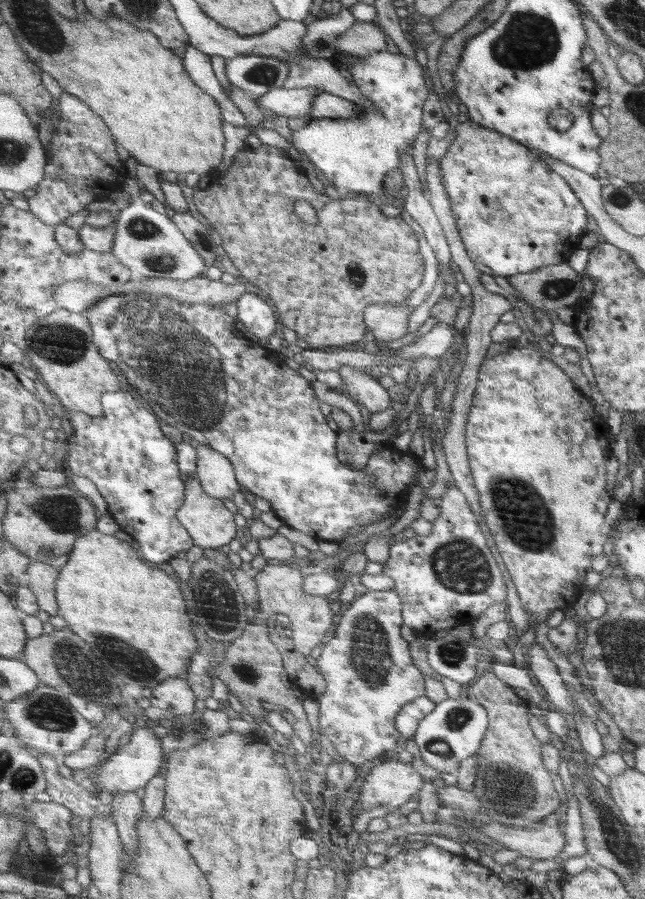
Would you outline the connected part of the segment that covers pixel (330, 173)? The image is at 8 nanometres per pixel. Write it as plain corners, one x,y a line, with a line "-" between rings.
394,48
360,56
360,59
343,57
339,53
332,60
343,64
350,71
353,83
377,109
375,112
370,109
364,110
361,119
310,118
302,129
292,133
293,141
290,148
296,148
305,153
315,168
320,169
325,178
333,182
336,187
344,186
351,192
357,193
385,194
385,178
403,164
403,157
410,154
408,147
413,147
413,142
419,136
420,126
422,126
423,106
428,98
422,65
416,58
400,56
400,52

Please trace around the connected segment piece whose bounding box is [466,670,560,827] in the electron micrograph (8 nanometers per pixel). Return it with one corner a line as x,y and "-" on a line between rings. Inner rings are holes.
486,670
466,692
467,698
480,703
487,712
489,725
477,754
478,769
472,792
481,804
480,814
496,820
504,826
530,827
539,822
554,808
560,806
560,798
554,784
542,764
540,742
530,726
530,700
522,698
514,685
508,685
492,670

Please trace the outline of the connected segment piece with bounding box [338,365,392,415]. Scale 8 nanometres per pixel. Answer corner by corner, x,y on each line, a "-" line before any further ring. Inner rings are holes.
350,365
338,369
342,378
342,391
358,405
364,406
370,414
382,413
392,405
389,392
367,371
358,371

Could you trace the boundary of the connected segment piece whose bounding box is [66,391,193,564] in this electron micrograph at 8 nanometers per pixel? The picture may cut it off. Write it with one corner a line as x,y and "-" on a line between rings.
106,392
101,397
101,405
102,405
102,415
98,417
94,417
92,415
88,415
82,412
74,412
70,411
70,419
67,421
67,424
70,426
72,430
72,435
66,440
67,448
69,449
69,453
67,454
67,463
72,471
72,474
75,477
78,477
81,482
85,482
90,479
96,487
98,487
98,491
102,497
104,497
104,501
108,505
109,514
112,518
119,524
119,528
124,530
126,534
130,534
133,537
133,540
136,540
139,547
139,552
142,553
142,556
152,564
157,564
161,562
166,562
166,560
170,560
170,558
174,558
178,552
187,552
188,548
192,548
192,539
193,537
190,534
186,534
186,529
182,528
179,520
176,520
178,509
182,507
182,502
184,501
184,482
180,480
180,471
178,466
176,466
176,450
174,450
174,444
160,432
160,426
158,426
158,420
156,420
156,415
152,414
150,410
146,410
146,408
142,408
142,406
138,406
136,404
136,400
134,400
134,396
130,394
130,392

